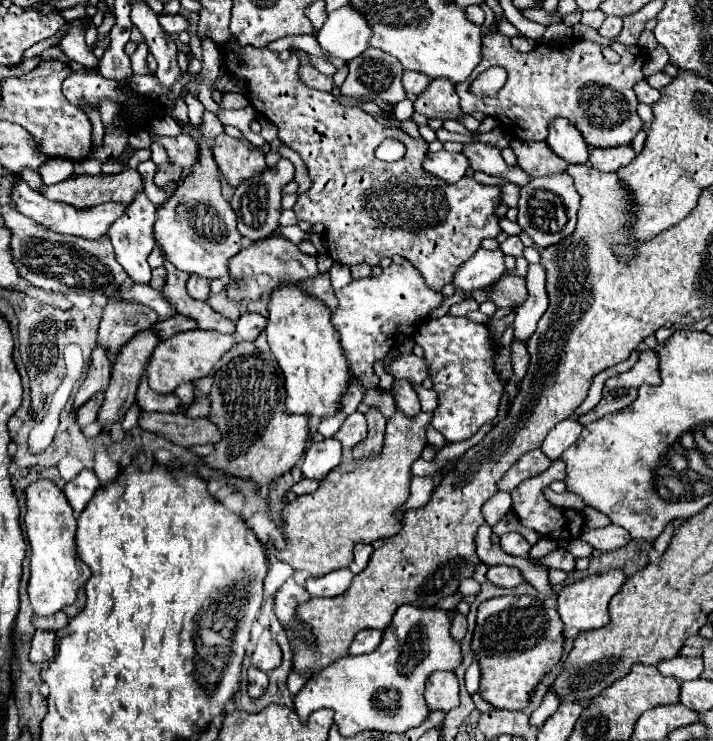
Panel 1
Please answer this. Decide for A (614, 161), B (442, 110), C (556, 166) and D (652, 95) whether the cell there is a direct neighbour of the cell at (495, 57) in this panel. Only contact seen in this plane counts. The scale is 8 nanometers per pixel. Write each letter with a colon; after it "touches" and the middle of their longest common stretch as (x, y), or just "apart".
A: touches (609, 147)
B: touches (459, 99)
C: touches (527, 140)
D: touches (634, 91)

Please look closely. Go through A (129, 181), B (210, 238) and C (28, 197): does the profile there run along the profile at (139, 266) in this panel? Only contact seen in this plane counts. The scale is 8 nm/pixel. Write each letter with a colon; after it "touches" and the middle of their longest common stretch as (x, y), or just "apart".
A: touches (133, 196)
B: touches (153, 227)
C: touches (116, 219)

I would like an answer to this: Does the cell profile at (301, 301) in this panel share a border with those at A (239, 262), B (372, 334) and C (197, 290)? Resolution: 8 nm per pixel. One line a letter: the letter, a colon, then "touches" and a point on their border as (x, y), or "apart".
A: touches (282, 285)
B: touches (341, 347)
C: apart

